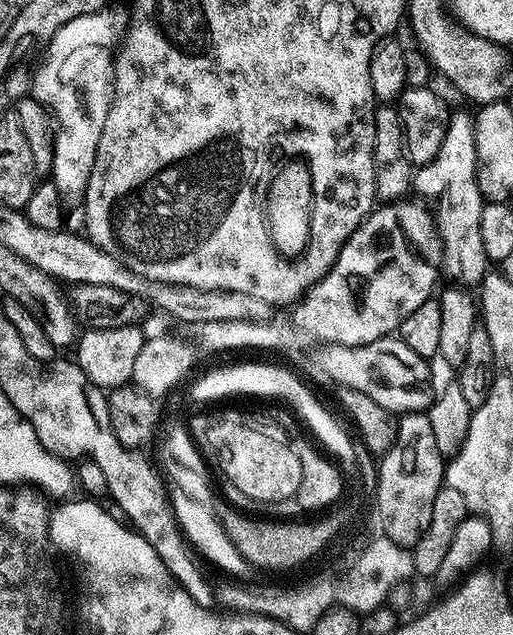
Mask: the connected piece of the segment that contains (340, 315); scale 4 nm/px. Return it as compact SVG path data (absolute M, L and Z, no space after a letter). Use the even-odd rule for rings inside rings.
M392 201L387 205L380 205L373 210L372 214L365 219L360 228L348 238L346 245L342 249L342 253L338 253L338 261L334 266L324 274L323 278L319 279L316 284L309 288L307 295L302 300L304 312L301 313L299 322L309 327L314 334L320 338L320 341L327 343L338 343L340 345L350 345L357 347L358 345L366 345L370 341L378 341L379 339L389 338L399 328L400 323L406 318L410 317L410 313L414 313L414 309L418 309L418 305L422 305L425 301L433 298L436 287L436 271L438 275L438 267L432 262L437 262L438 255L434 250L434 244L437 242L436 232L432 217L427 206L421 205L419 202L408 203L409 201Z

